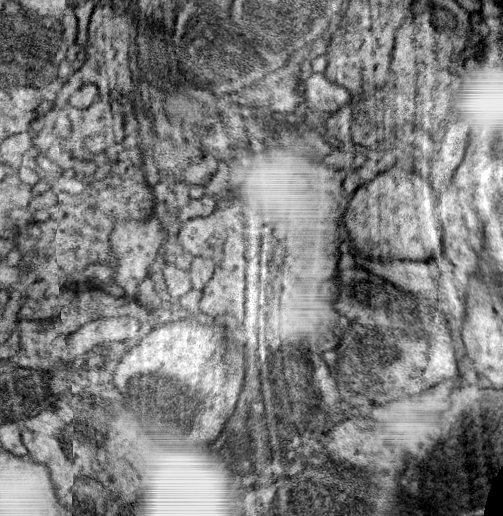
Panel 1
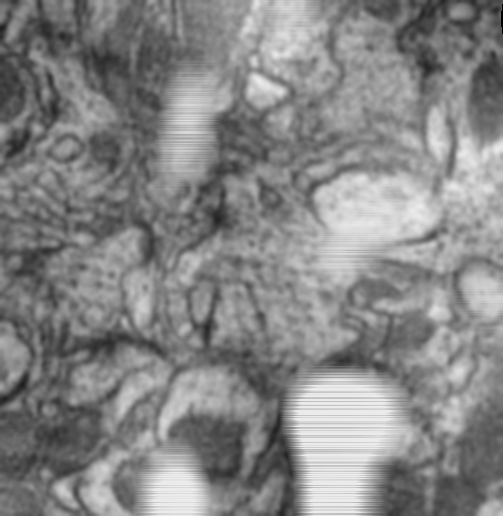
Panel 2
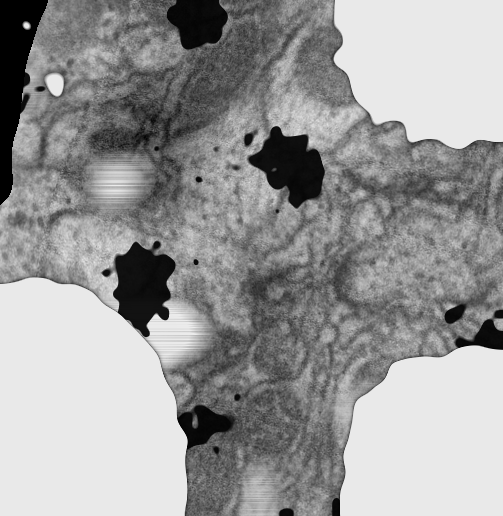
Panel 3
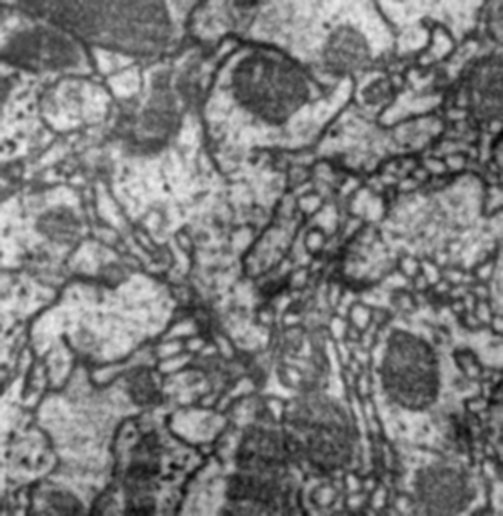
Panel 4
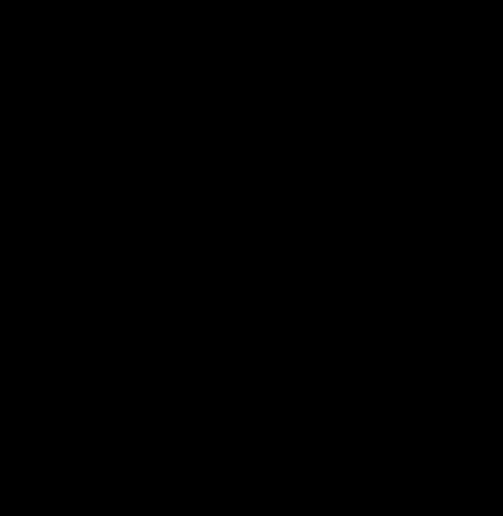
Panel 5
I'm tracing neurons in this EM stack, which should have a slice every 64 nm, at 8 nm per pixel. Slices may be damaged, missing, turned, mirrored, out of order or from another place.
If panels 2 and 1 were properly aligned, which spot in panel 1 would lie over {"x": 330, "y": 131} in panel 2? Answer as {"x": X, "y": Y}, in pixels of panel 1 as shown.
{"x": 376, "y": 137}

